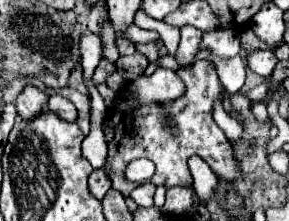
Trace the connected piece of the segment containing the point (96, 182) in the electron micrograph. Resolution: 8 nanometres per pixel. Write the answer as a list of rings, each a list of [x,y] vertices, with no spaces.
[[[97,169],[89,175],[89,191],[95,199],[101,201],[109,189],[111,189],[111,179],[105,175],[103,169]]]

